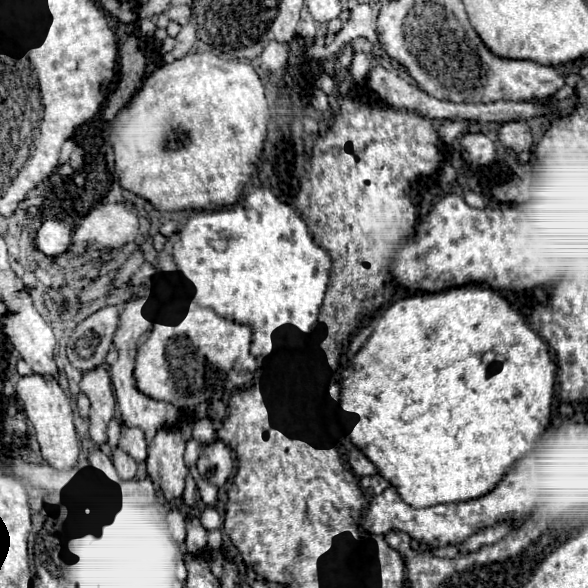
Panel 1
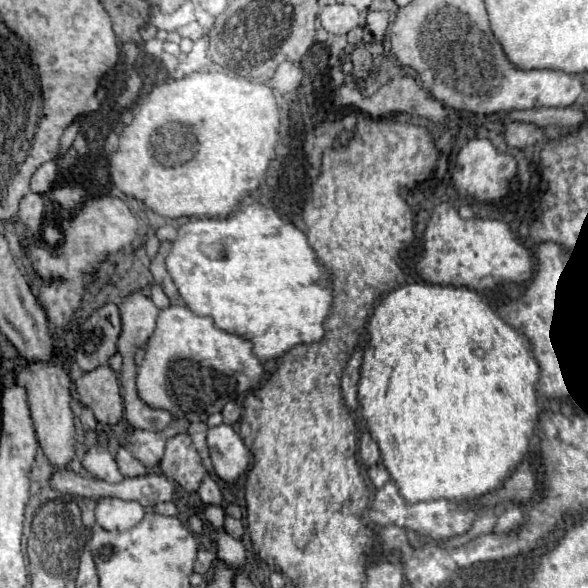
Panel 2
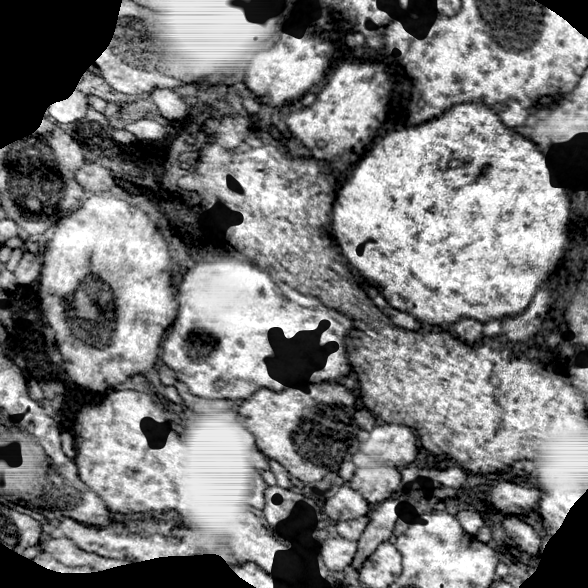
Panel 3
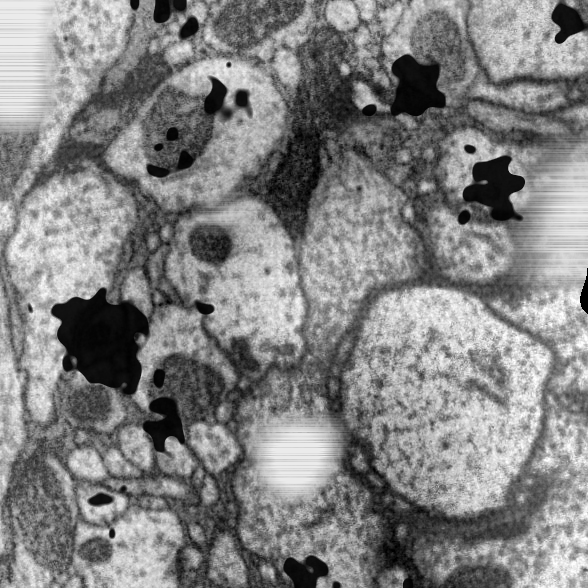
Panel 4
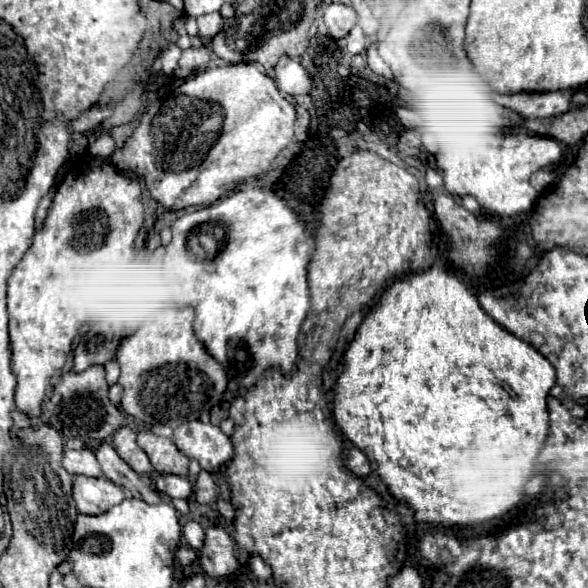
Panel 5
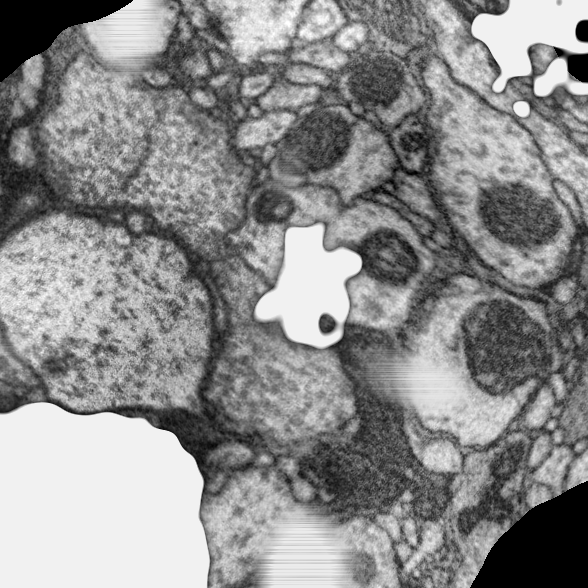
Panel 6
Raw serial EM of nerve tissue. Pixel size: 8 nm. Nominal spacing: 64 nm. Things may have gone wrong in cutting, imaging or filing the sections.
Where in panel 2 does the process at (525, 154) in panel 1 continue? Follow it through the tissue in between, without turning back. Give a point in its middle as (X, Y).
(519, 135)

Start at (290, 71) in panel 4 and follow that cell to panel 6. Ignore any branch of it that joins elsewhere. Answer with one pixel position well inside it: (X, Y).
(438, 455)

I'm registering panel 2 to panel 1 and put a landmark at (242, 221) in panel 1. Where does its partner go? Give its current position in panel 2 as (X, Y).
(237, 229)

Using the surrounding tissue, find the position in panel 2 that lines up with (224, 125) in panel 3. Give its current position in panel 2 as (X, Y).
(405, 150)

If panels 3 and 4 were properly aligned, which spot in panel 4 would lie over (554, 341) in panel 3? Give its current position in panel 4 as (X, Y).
(399, 541)

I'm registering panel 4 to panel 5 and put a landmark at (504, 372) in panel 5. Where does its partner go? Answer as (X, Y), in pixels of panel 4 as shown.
(505, 365)

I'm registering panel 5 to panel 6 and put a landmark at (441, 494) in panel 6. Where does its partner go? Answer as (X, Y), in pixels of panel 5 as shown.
(309, 47)

